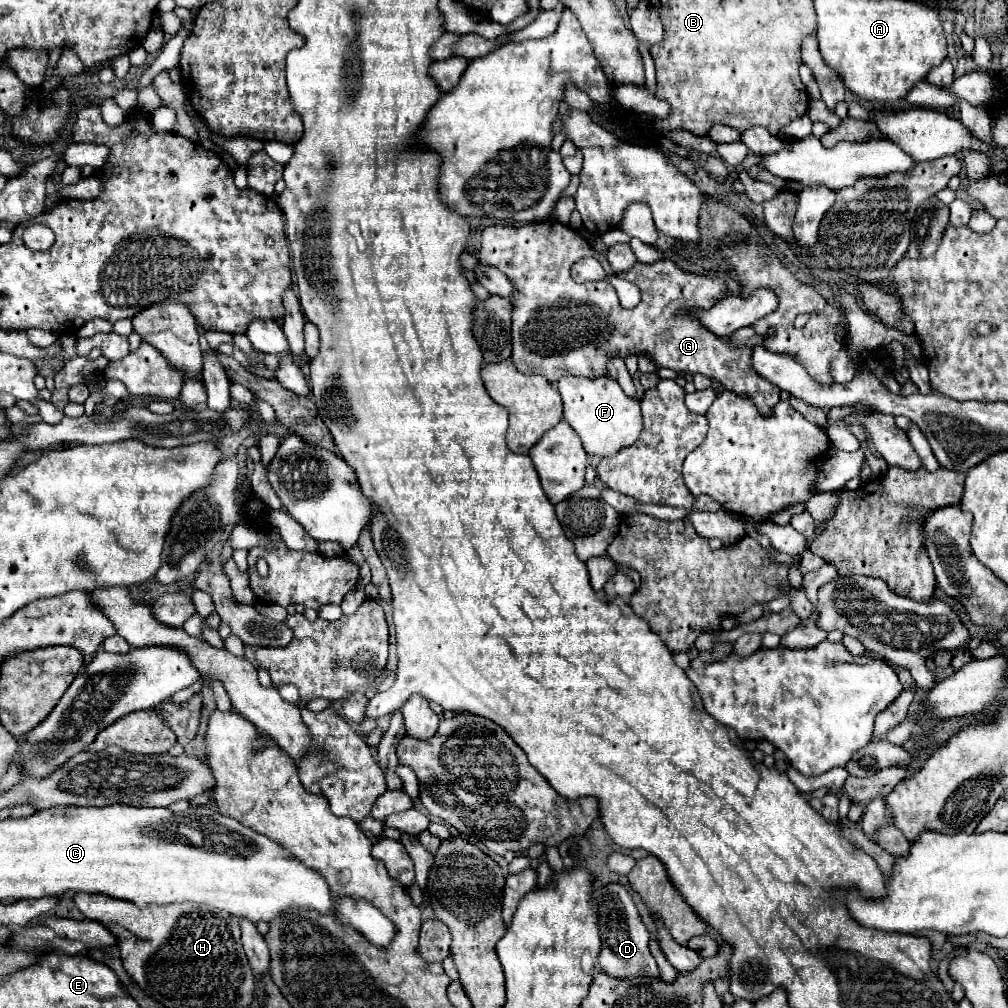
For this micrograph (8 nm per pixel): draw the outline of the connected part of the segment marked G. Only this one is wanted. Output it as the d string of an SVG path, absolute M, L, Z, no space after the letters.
M558 220L524 226L488 226L482 230L478 260L498 268L514 284L512 364L522 374L542 374L548 382L558 382L560 376L568 374L600 378L606 376L610 358L628 358L646 352L658 366L676 372L700 372L720 382L726 390L750 398L762 416L772 414L780 402L780 388L754 372L750 360L752 348L734 348L730 338L714 336L694 316L696 310L708 310L722 298L728 298L726 264L716 266L714 276L684 272L672 260L634 264L628 272L618 274L636 284L642 294L638 306L626 310L606 280L576 284L570 278L572 260L584 256L594 256L606 274L614 274L604 254L598 254L582 234Z

